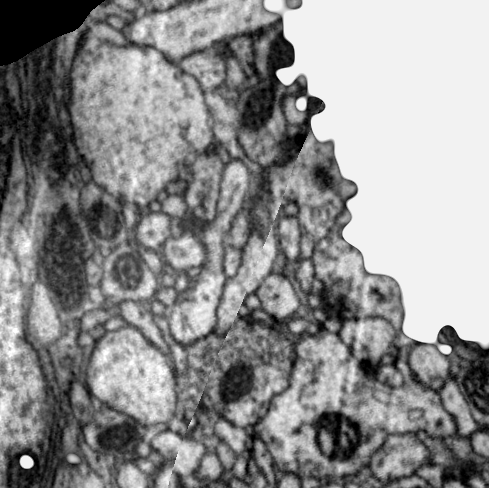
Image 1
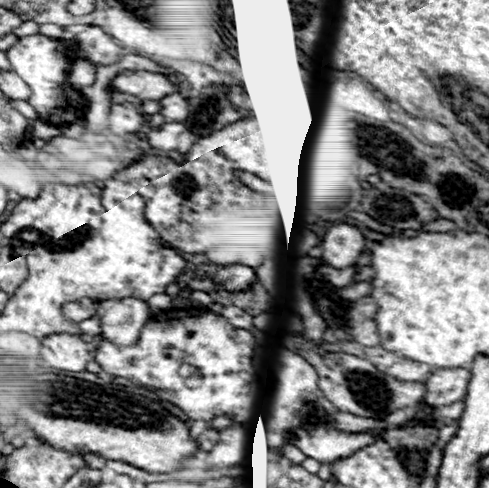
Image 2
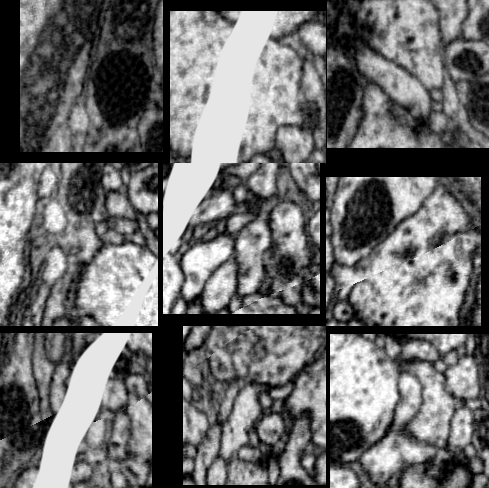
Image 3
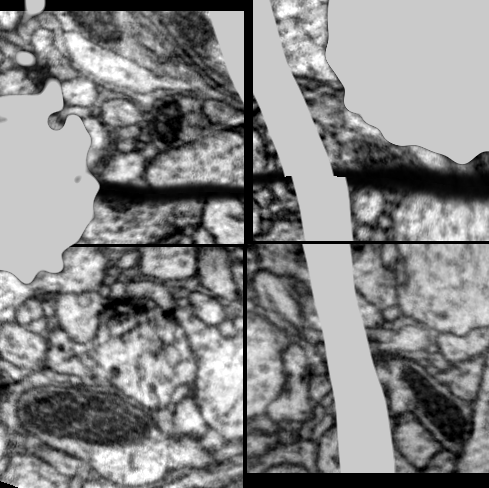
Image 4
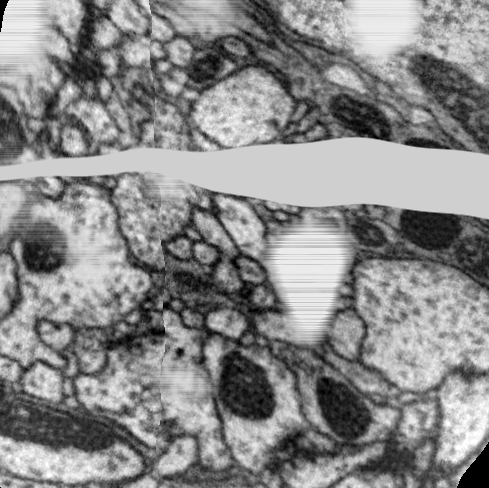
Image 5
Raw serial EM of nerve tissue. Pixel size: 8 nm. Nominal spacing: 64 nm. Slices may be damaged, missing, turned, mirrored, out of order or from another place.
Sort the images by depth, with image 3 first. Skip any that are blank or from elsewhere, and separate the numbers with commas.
3, 5, 2, 1, 4

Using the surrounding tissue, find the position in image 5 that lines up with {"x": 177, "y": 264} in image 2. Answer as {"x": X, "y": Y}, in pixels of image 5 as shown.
{"x": 143, "y": 288}

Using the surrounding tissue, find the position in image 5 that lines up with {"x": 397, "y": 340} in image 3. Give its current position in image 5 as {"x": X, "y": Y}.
{"x": 109, "y": 346}

